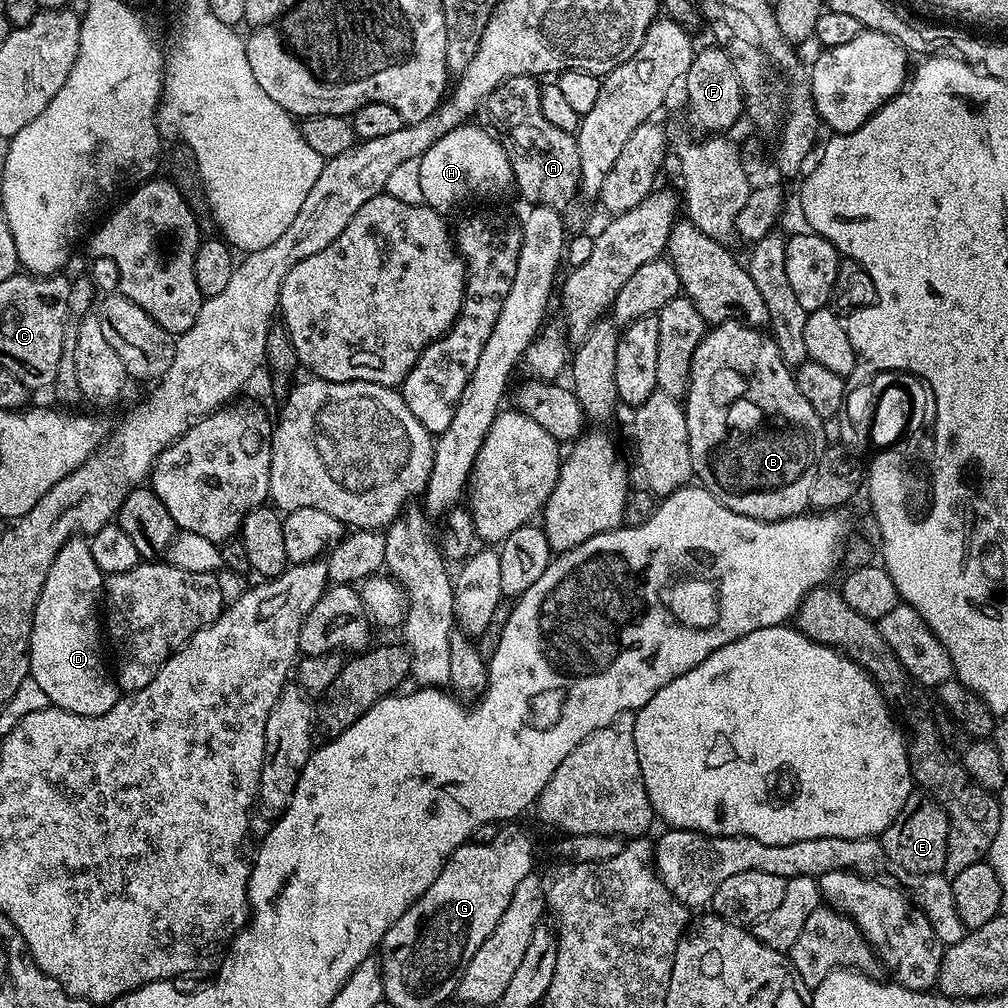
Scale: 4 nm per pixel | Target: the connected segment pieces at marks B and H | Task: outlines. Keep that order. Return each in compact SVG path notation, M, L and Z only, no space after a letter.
M736 318L726 321L724 324L709 327L705 331L704 337L698 342L698 350L694 350L694 358L690 366L688 395L683 397L682 403L686 414L690 462L695 479L703 487L712 491L718 498L718 502L722 502L722 506L726 506L738 514L746 514L750 518L758 518L759 520L785 520L791 516L801 515L809 507L808 499L815 474L818 472L819 458L826 447L826 440L824 440L826 421L818 414L814 414L814 406L810 406L810 402L806 402L802 390L798 390L793 369L784 361L775 340L767 331L743 323Z
M465 122L450 130L418 161L418 178L422 185L422 198L428 207L441 214L448 214L451 208L463 200L484 200L487 196L500 196L513 187L512 163L508 149L499 139L495 140L484 128L473 122Z

